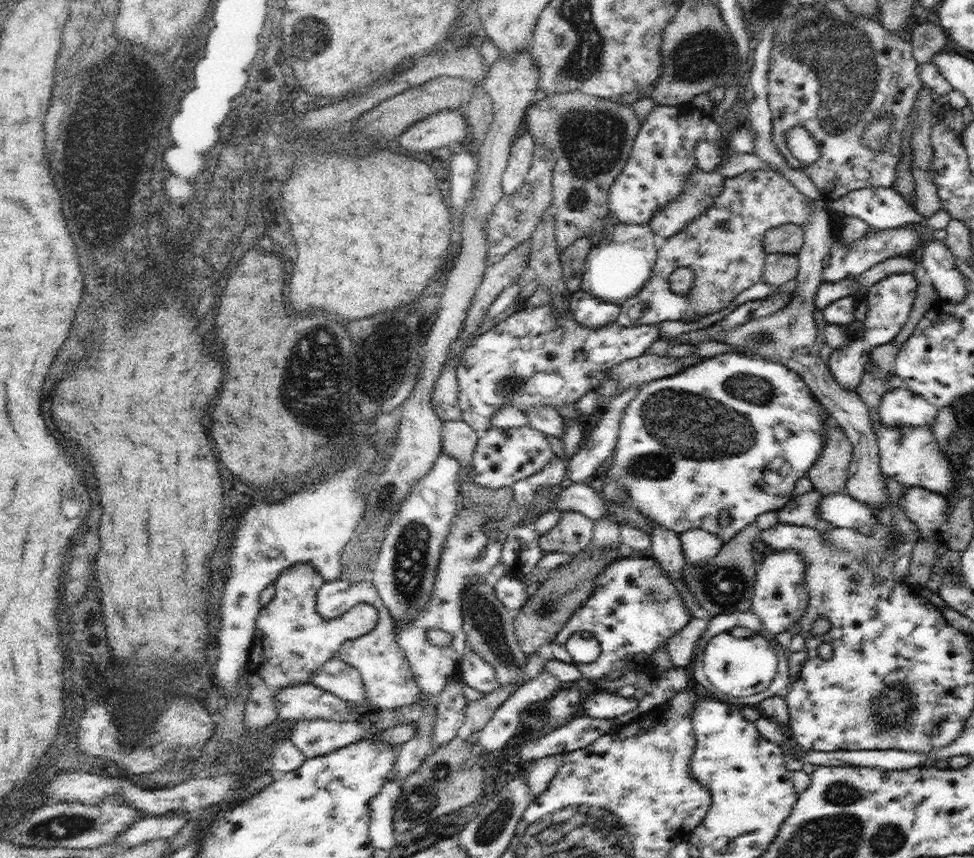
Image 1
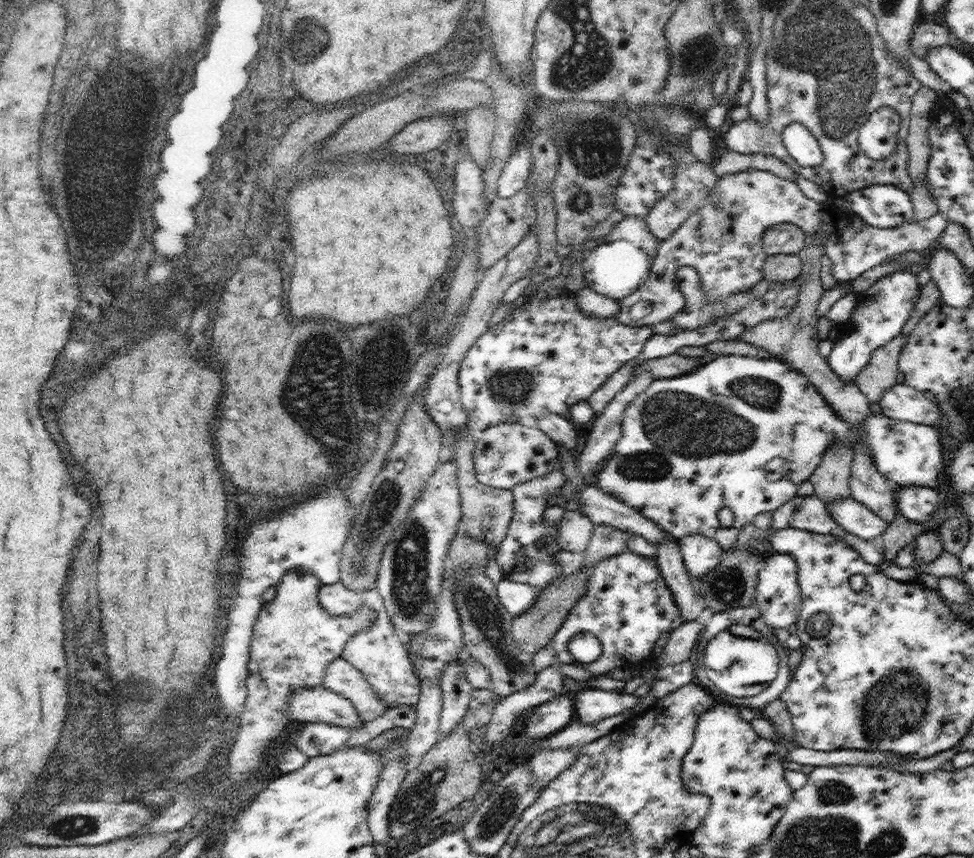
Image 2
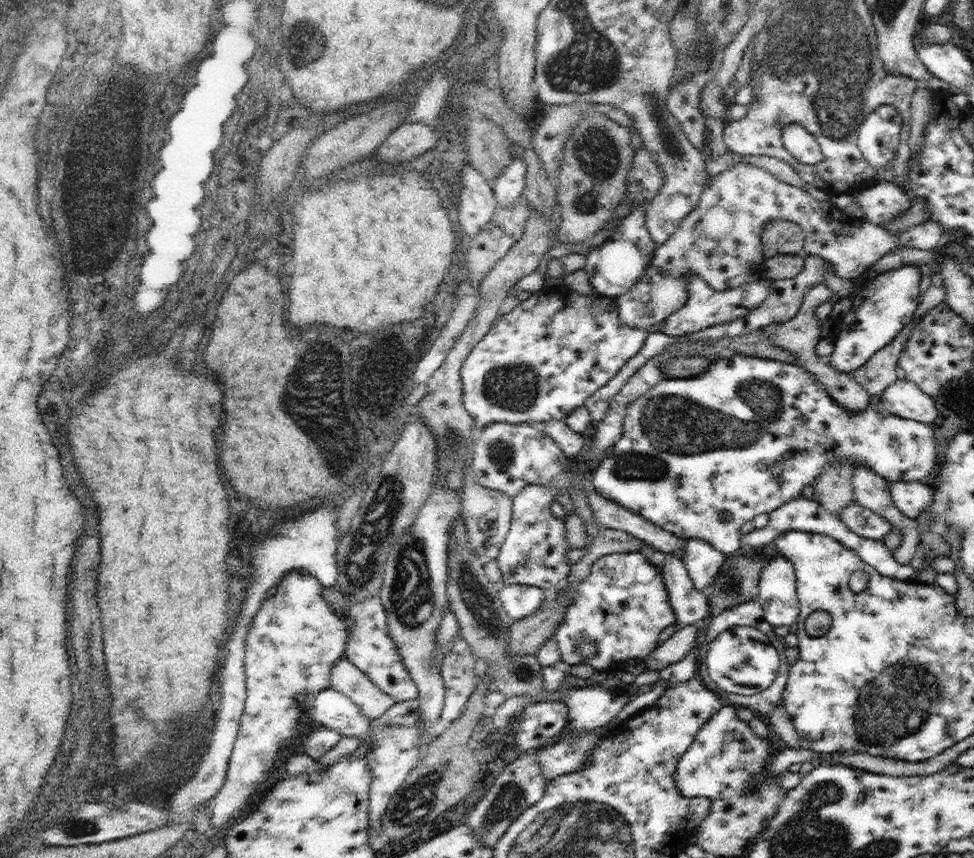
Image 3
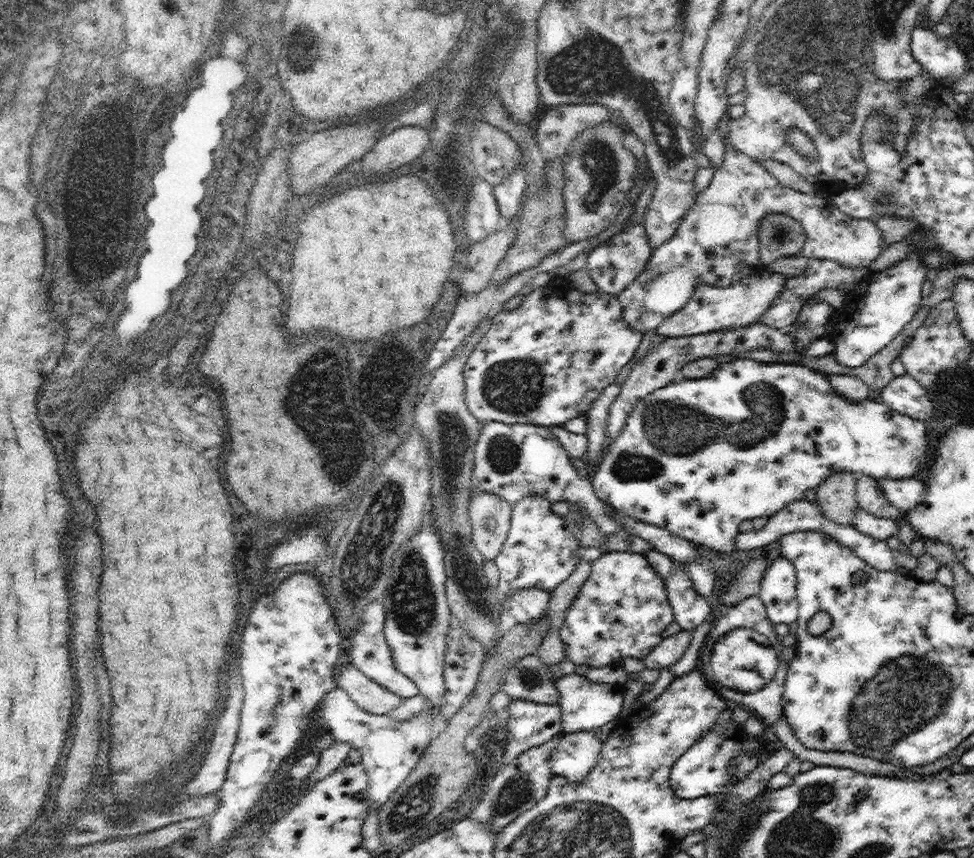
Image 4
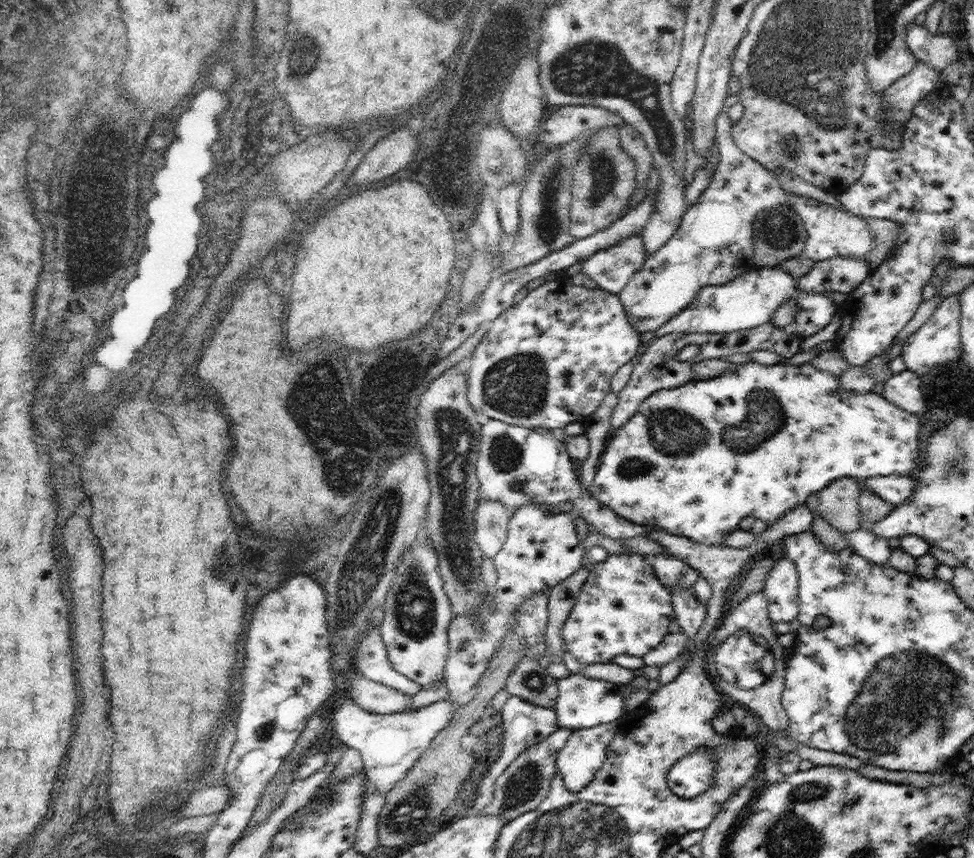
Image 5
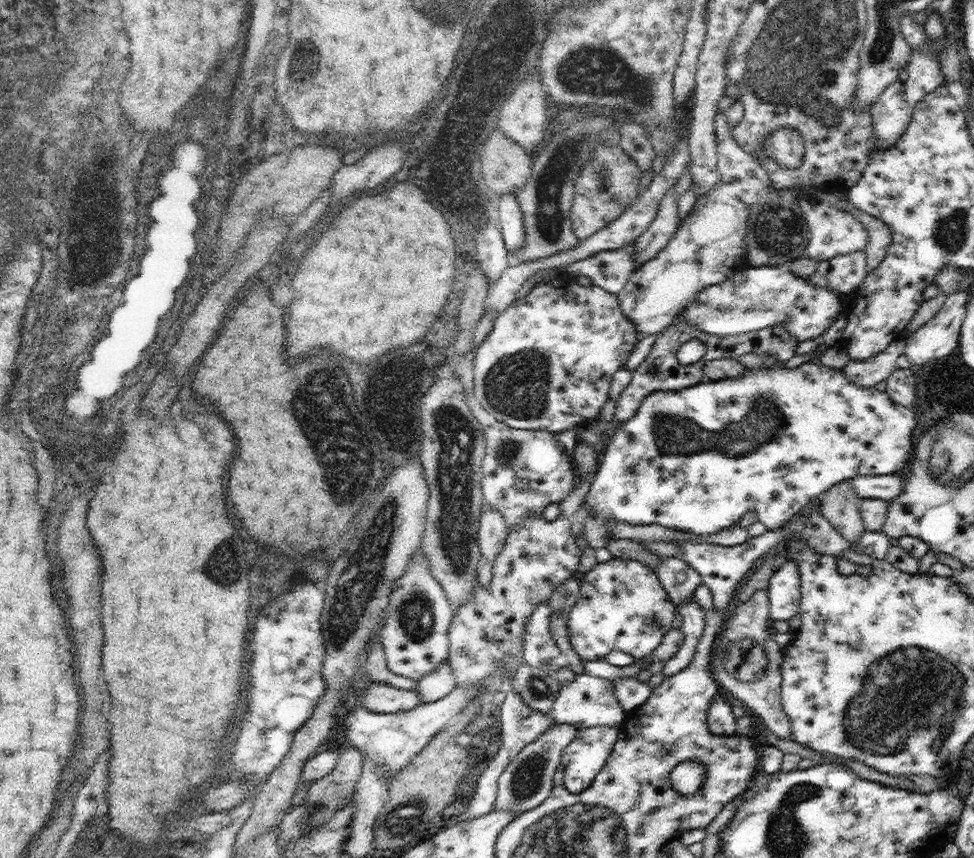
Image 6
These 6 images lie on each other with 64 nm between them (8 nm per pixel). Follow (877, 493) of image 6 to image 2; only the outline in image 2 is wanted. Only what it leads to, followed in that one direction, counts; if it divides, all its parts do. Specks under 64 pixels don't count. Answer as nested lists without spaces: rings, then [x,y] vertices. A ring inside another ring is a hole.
[[[903,486],[897,492],[897,508],[911,522],[925,522],[941,504],[941,490],[927,486]]]

